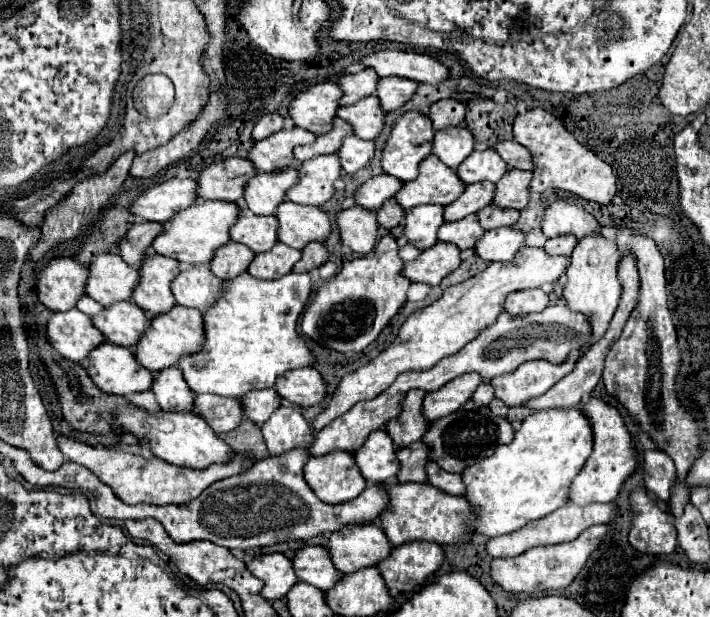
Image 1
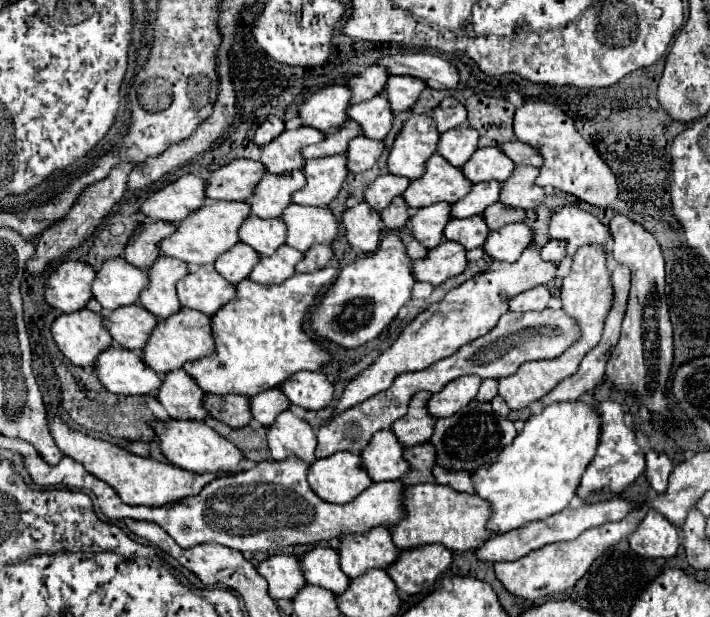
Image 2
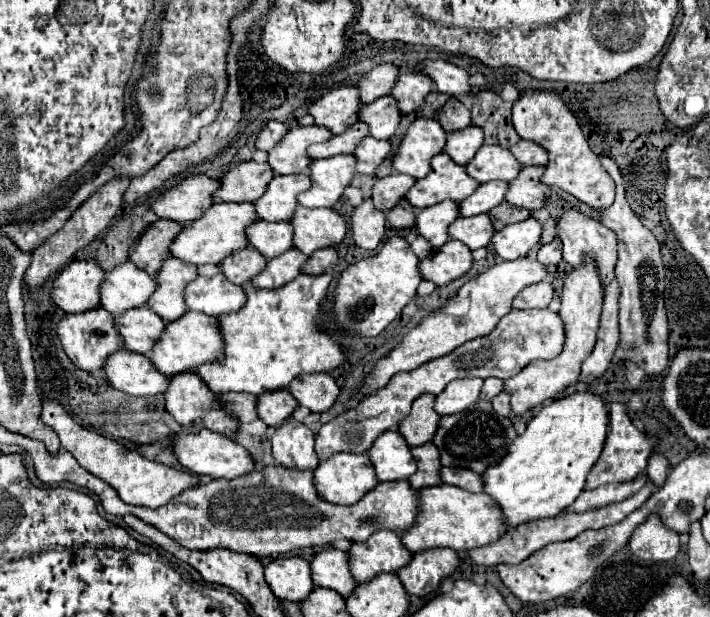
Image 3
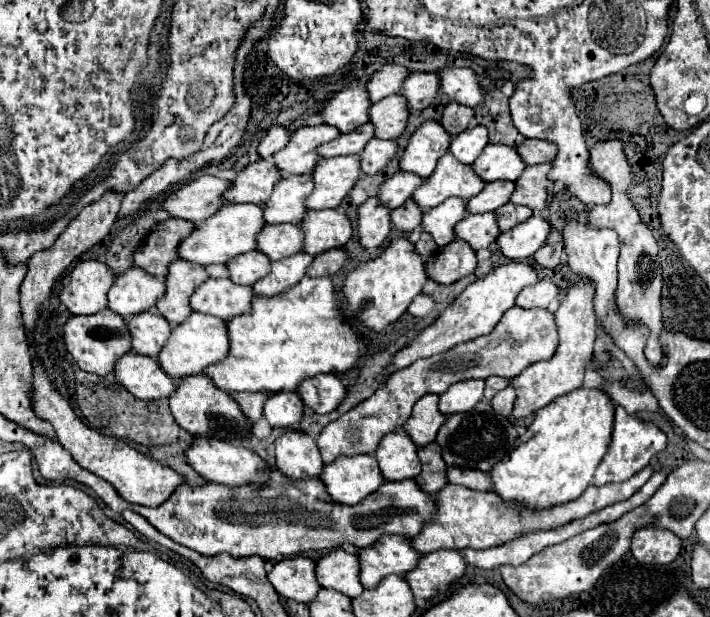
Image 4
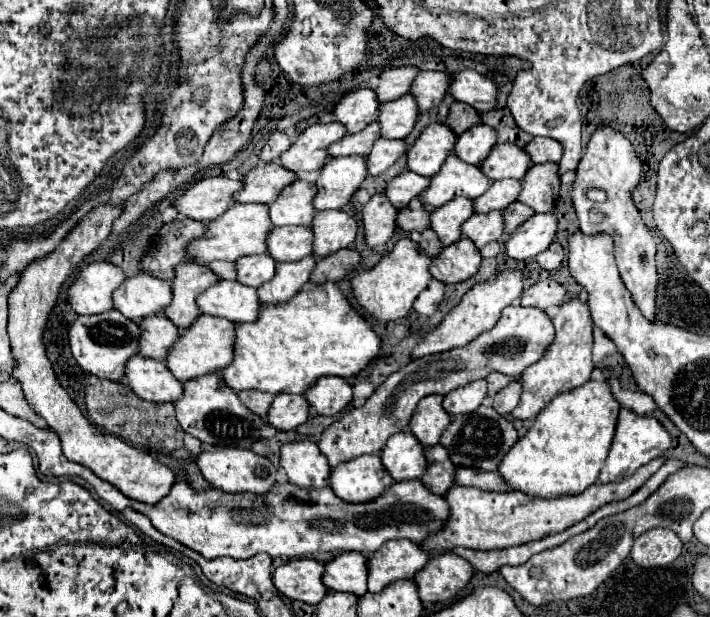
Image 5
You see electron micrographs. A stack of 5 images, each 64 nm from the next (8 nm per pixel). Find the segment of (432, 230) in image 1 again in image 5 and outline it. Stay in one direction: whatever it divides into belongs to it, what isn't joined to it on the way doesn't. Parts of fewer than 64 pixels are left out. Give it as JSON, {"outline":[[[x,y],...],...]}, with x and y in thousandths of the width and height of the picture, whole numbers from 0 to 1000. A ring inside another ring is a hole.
{"outline":[[[642,321],[631,331],[608,340],[606,347],[606,370],[617,379],[623,399],[634,399],[637,392],[648,389],[648,366],[668,347],[665,324]]]}

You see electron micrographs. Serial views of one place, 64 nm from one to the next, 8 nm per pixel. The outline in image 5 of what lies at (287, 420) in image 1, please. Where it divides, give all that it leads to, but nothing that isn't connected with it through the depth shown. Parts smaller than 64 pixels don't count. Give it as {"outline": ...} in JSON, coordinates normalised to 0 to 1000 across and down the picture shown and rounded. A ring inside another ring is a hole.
{"outline":[[[439,713],[403,716],[394,726],[394,755],[403,762],[406,778],[425,791],[462,788],[465,755],[451,726]]]}

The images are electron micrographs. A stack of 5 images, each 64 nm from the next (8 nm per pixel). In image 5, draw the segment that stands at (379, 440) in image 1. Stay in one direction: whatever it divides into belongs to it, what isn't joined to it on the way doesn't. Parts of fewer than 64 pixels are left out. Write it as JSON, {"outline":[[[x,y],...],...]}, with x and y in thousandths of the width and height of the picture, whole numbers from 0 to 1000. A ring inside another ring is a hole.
{"outline":[[[561,700],[546,710],[546,720],[535,733],[535,746],[555,778],[580,778],[600,765],[600,742],[594,733],[597,726],[580,700]]]}

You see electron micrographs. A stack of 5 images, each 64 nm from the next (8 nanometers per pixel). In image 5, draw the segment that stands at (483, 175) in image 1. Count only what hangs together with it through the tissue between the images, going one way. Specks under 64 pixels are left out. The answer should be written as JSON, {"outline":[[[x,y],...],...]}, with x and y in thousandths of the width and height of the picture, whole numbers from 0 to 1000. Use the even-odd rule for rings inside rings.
{"outline":[[[696,233],[682,266],[673,266],[673,272],[690,292],[707,292],[707,288],[732,292],[746,269],[749,259],[741,253],[741,246],[735,246],[735,240],[727,240],[721,233]]]}

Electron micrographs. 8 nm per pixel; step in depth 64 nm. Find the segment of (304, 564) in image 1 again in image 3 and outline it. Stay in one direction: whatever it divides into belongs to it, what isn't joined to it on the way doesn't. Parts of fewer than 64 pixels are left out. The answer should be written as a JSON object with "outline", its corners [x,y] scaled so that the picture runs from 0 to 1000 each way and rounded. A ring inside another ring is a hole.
{"outline":[[[459,888],[448,898],[442,898],[437,911],[439,943],[442,950],[465,953],[485,969],[496,963],[496,953],[501,950],[493,924],[490,924],[490,898],[473,888]]]}

